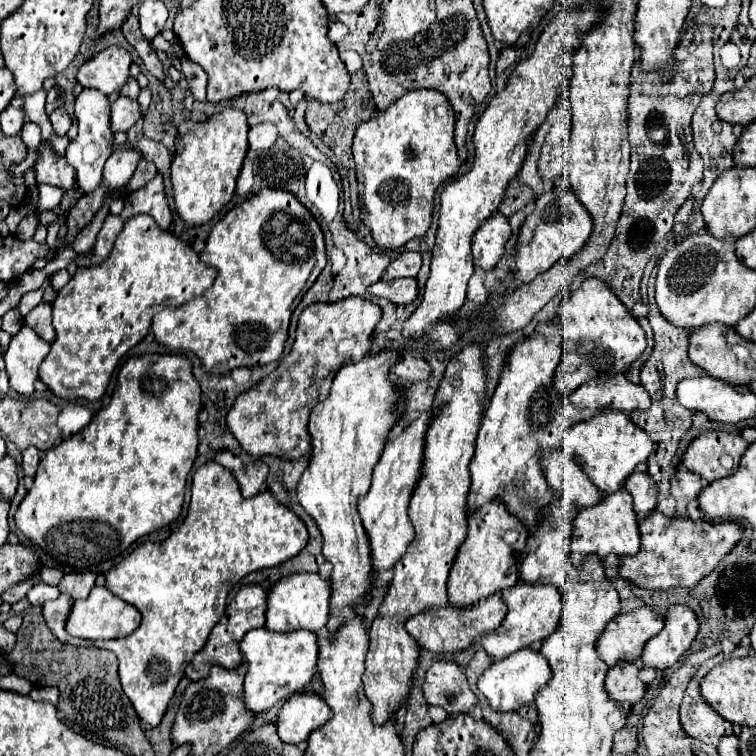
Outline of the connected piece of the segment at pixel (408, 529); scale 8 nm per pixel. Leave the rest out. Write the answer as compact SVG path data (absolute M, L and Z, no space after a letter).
M424 412L416 422L404 428L404 432L386 444L372 476L370 490L358 498L358 512L362 518L362 524L366 528L370 550L372 550L372 572L378 574L380 570L388 570L404 556L408 544L414 540L414 528L408 520L408 500L412 496L412 490L416 486L416 480L420 478L420 466L422 466L422 452L424 452L424 434L428 428L432 412Z

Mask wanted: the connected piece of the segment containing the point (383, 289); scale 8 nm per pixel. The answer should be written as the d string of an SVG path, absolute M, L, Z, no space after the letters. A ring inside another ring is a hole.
M380 278L376 284L372 284L372 288L368 288L370 294L386 298L394 304L410 304L416 300L418 296L418 284L414 278L400 278L400 280L388 280L388 278Z

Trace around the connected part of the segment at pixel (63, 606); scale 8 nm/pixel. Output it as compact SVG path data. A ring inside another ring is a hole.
M60 594L56 600L50 600L48 604L44 604L42 608L42 614L46 618L46 624L48 628L52 630L52 634L56 634L56 638L64 644L72 644L72 646L80 646L84 644L82 638L72 638L64 624L66 624L66 612L70 612L72 608L72 598L68 594Z

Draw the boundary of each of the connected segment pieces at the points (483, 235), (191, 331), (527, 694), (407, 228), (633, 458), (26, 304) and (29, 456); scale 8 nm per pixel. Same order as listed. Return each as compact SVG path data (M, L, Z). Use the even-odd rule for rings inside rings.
M496 212L490 220L484 220L484 224L472 236L474 266L484 270L494 268L502 258L504 246L510 240L510 236L512 236L512 230L506 216Z
M264 188L214 224L200 260L216 270L214 284L202 296L178 308L160 310L152 320L156 342L170 352L184 350L196 354L208 374L228 374L240 366L254 368L278 360L288 338L294 308L326 266L324 236L314 216L290 192Z
M524 648L520 652L514 652L512 656L494 662L478 680L478 690L488 698L490 706L500 712L518 712L522 706L530 706L536 698L536 692L550 680L550 664L548 660L532 650Z
M422 88L406 92L400 100L396 100L396 104L356 128L352 156L356 162L358 196L362 206L360 220L370 228L370 234L380 248L400 248L408 240L424 236L430 228L436 188L460 168L454 144L454 122L456 116L448 98L442 92Z
M616 410L600 412L600 416L584 420L584 424L574 424L564 438L564 444L576 456L578 464L588 474L588 478L604 494L612 494L618 488L622 488L626 478L634 472L636 464L646 462L650 452L654 450L654 442L648 436L648 432L636 426L624 412Z
M46 278L44 280L44 284L38 288L38 290L34 290L34 292L28 292L28 294L24 294L22 296L22 300L18 302L18 310L20 310L20 314L22 316L26 316L40 300L42 300L42 294L44 294L44 290L50 286L50 278Z
M26 448L22 452L22 470L26 476L34 476L40 462L40 452L36 448Z

